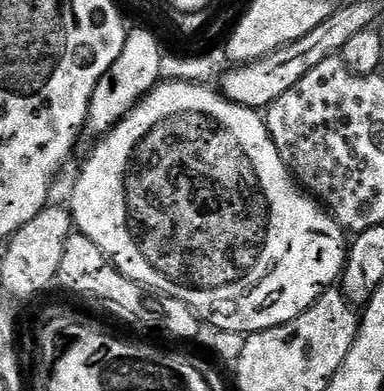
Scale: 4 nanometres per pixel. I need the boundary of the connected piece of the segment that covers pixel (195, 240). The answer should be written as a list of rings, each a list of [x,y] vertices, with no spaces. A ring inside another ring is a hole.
[[[166,81],[154,86],[139,105],[104,135],[98,141],[101,143],[90,152],[89,159],[77,174],[77,183],[67,201],[67,209],[73,215],[76,233],[87,236],[87,240],[105,253],[105,257],[123,277],[139,283],[154,295],[183,300],[183,304],[191,307],[206,326],[248,336],[287,324],[287,320],[295,320],[295,316],[307,312],[307,308],[311,308],[311,304],[315,304],[315,300],[319,300],[319,296],[340,279],[341,271],[345,268],[347,234],[333,215],[322,209],[289,173],[271,140],[264,117],[256,110],[227,100],[224,94],[214,87],[213,91],[211,87],[200,82]]]

